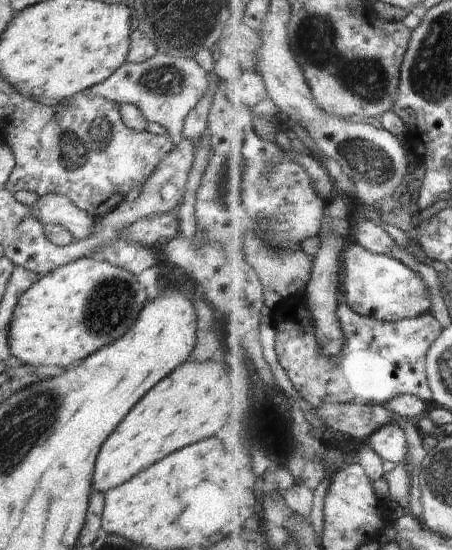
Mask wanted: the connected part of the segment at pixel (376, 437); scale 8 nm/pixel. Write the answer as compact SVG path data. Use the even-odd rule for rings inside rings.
M396 421L385 424L379 431L374 432L367 439L367 443L384 460L396 462L396 464L407 463L408 440L404 428L398 425Z

